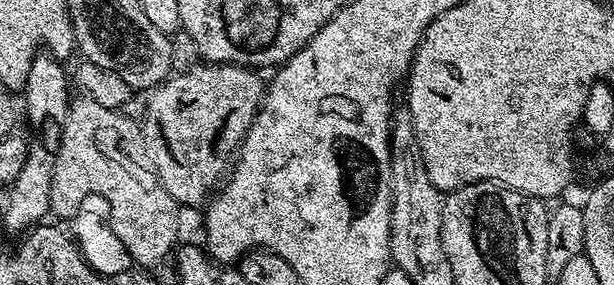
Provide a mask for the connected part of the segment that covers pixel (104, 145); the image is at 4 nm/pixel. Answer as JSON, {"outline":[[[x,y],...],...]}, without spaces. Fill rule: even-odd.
{"outline":[[[88,96],[74,97],[69,110],[70,119],[60,127],[61,143],[55,146],[55,168],[51,176],[51,200],[49,209],[54,215],[65,220],[72,219],[83,198],[92,193],[107,198],[110,205],[111,223],[115,235],[123,242],[132,261],[141,268],[161,266],[165,261],[172,259],[177,242],[177,229],[181,226],[181,218],[177,215],[179,203],[173,199],[171,192],[163,188],[156,174],[143,161],[143,130],[134,119],[121,110],[105,108],[95,99]]]}

